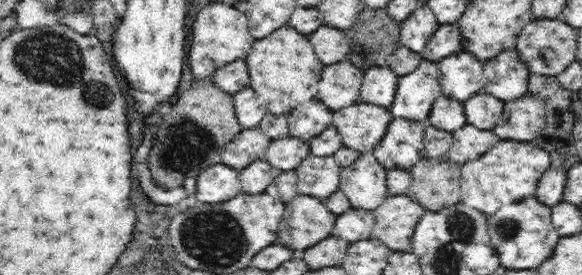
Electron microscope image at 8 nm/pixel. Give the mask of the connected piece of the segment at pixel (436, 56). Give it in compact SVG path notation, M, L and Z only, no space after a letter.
M458 23L439 24L421 55L423 59L437 63L446 56L461 51L462 36Z

